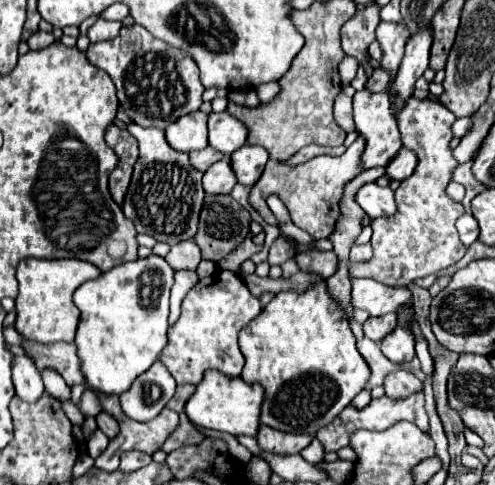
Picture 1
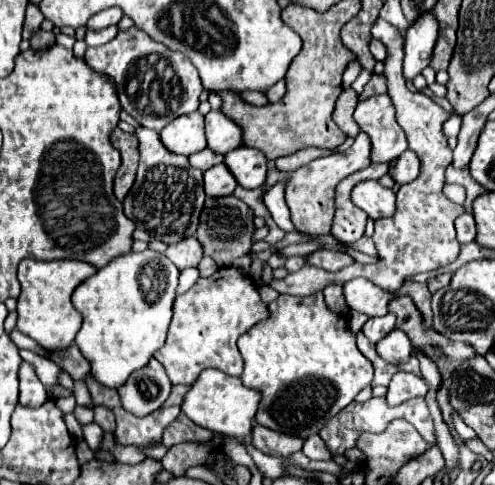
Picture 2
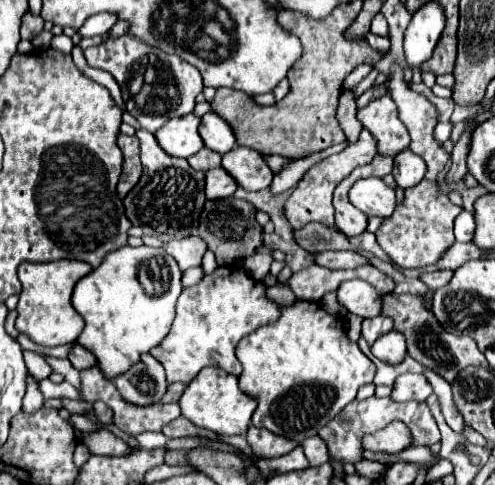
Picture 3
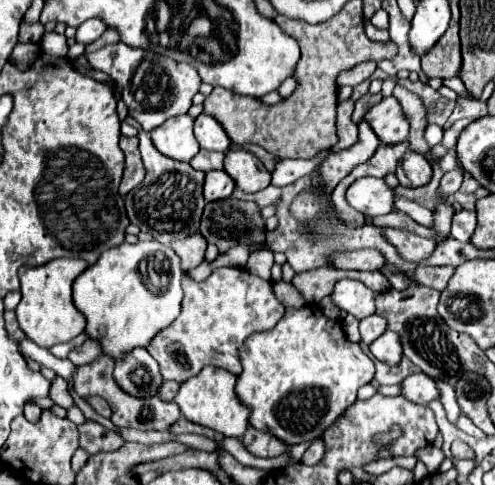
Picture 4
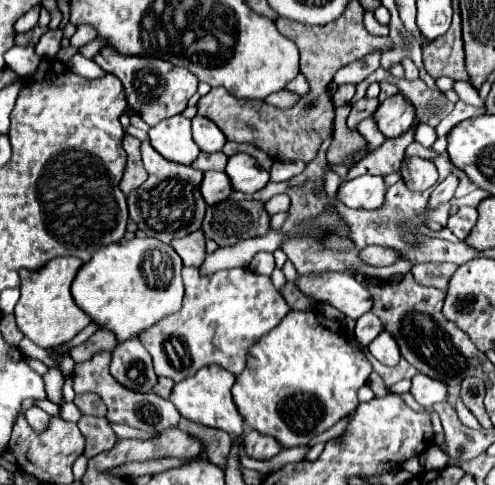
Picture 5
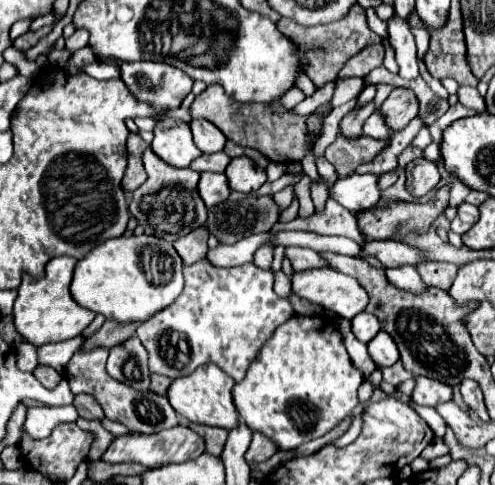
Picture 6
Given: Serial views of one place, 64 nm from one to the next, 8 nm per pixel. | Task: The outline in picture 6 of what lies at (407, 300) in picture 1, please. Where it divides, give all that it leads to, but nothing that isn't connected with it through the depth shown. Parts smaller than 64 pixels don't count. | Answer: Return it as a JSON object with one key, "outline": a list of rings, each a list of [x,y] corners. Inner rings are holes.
{"outline":[[[334,268],[296,272],[292,276],[292,292],[348,320],[364,312],[370,300],[356,278],[346,276]]]}

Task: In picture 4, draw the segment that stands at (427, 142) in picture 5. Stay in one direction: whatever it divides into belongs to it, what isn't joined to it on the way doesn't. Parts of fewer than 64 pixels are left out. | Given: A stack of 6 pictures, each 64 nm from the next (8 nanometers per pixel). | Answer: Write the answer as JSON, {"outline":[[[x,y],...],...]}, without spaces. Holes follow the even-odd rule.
{"outline":[[[430,124],[426,128],[426,140],[430,146],[436,146],[442,142],[442,136],[444,136],[444,128],[442,126],[436,126],[436,124]]]}

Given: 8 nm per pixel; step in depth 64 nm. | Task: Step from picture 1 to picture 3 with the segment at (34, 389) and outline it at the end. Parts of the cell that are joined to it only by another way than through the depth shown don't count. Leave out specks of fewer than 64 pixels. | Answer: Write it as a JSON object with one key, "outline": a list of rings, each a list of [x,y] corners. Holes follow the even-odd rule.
{"outline":[[[28,373],[27,375],[27,388],[26,394],[24,394],[24,400],[22,400],[22,410],[28,412],[28,414],[34,414],[36,410],[39,410],[43,406],[44,397],[38,389],[38,381]]]}

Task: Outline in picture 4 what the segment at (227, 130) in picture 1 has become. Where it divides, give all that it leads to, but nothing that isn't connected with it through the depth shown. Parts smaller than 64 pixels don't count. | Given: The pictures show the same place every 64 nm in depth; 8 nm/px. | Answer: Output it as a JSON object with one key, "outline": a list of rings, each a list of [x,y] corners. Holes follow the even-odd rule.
{"outline":[[[200,114],[196,118],[194,134],[196,134],[196,140],[200,142],[200,146],[206,148],[206,150],[226,152],[230,148],[230,144],[232,144],[230,138],[228,138],[228,134],[220,126],[220,122],[214,120],[210,114]]]}

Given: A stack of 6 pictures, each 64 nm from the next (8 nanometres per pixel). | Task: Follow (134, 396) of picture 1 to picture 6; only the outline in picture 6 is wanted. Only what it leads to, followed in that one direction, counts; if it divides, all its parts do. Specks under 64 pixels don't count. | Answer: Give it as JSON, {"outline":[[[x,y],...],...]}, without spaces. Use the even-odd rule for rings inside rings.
{"outline":[[[136,336],[110,348],[106,370],[112,378],[116,378],[122,384],[128,384],[130,388],[136,388],[142,392],[150,388],[148,352]]]}

